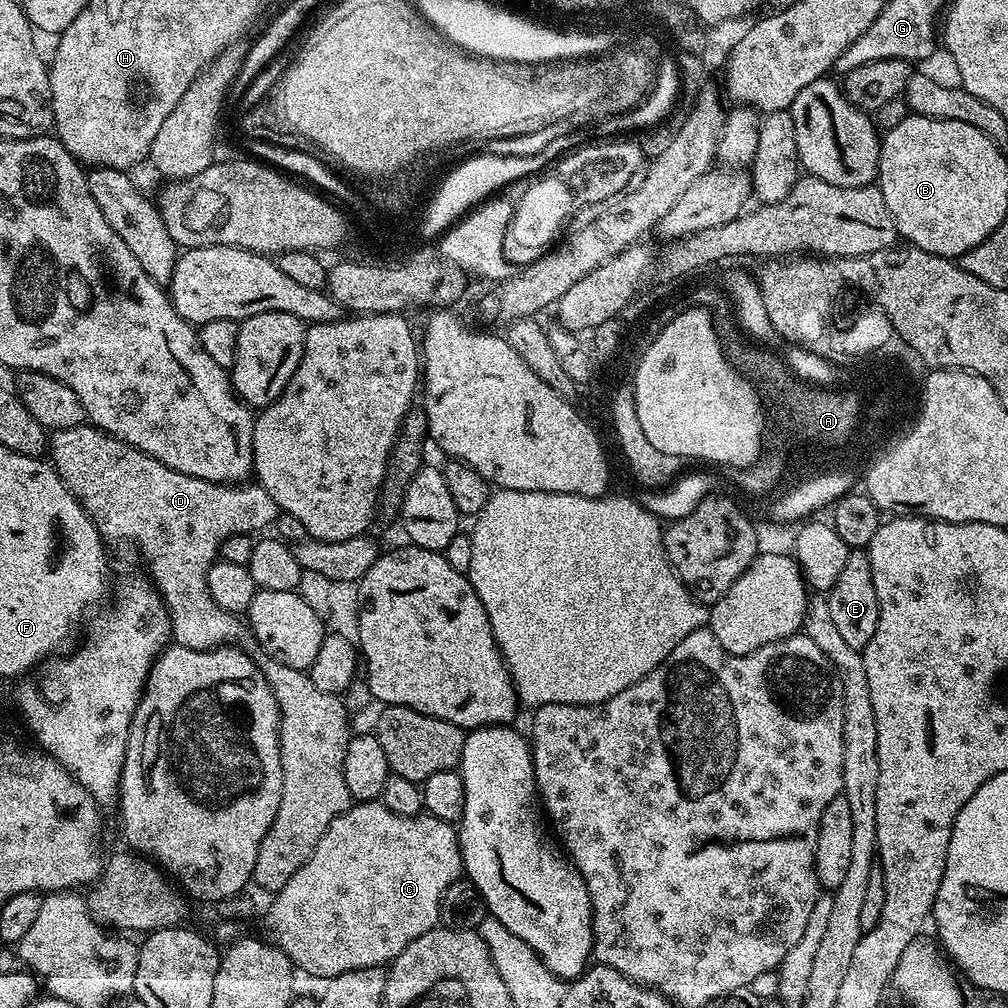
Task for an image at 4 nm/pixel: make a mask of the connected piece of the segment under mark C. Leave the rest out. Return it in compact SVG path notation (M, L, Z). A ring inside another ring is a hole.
M379 802L353 803L351 808L338 814L338 818L334 818L334 822L330 822L330 826L326 826L326 834L322 834L318 846L314 846L314 854L310 854L310 858L290 878L290 882L286 882L286 886L282 886L282 890L271 897L272 905L268 908L269 934L267 933L267 935L270 937L271 943L283 950L290 958L293 969L300 971L301 968L308 976L321 976L321 981L324 982L350 970L379 968L395 960L398 954L402 954L402 950L406 950L406 946L410 946L410 942L414 942L414 938L422 938L422 934L437 927L442 894L446 894L446 886L450 886L450 882L461 879L463 866L458 832L453 825L427 814L399 816L386 810L386 806Z

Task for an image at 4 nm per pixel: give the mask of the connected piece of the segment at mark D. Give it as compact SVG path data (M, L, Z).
M88 422L73 428L67 428L66 430L52 432L50 436L50 456L51 452L50 463L52 467L55 468L56 473L62 478L64 485L74 494L76 501L84 507L86 514L100 532L100 537L104 540L105 545L112 546L112 544L120 543L124 548L133 548L144 559L145 570L143 569L143 571L146 573L147 579L151 580L152 585L156 588L156 593L160 595L168 611L170 626L172 627L171 639L175 643L187 648L223 648L225 646L235 646L245 650L252 650L252 648L255 649L257 647L256 638L252 635L247 623L237 613L222 610L222 606L218 606L218 602L214 602L214 598L210 598L208 571L213 562L219 557L220 547L226 538L230 538L234 534L260 534L256 532L262 531L267 524L268 527L275 525L278 515L276 503L274 498L270 498L270 494L266 494L266 490L260 487L259 483L215 484L214 482L206 482L202 478L194 478L190 474L182 474L178 470L170 470L170 466L150 458L145 452L139 452L137 448L132 448L126 442L108 435L101 428L95 427Z

